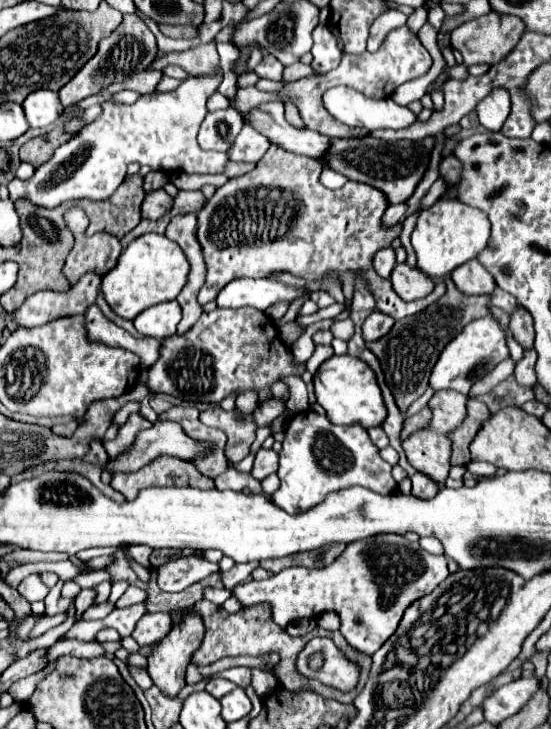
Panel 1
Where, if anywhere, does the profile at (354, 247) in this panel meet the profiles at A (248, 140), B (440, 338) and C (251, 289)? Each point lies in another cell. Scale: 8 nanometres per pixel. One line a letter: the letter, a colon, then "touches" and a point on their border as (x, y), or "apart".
A: touches (264, 154)
B: touches (404, 317)
C: touches (241, 277)

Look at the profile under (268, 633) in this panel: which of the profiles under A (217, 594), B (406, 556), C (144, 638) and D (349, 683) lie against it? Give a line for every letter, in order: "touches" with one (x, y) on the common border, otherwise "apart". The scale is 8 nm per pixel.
A: touches (212, 602)
B: touches (271, 611)
C: touches (170, 619)
D: touches (301, 650)

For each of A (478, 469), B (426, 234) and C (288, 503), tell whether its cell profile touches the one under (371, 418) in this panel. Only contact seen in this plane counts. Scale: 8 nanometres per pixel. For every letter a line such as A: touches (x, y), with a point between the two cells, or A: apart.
A: apart
B: apart
C: touches (344, 424)

